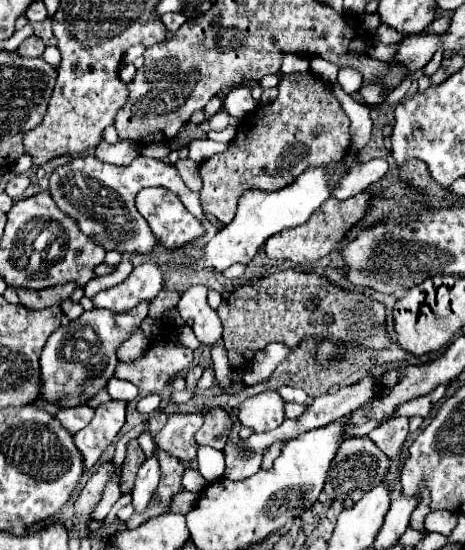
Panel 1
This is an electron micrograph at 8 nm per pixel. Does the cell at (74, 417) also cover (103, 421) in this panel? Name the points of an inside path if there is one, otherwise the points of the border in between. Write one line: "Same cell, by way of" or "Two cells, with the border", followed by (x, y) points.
Two cells, with the border (74, 435), (76, 435), (82, 428), (85, 428), (92, 421), (92, 418), (94, 418), (95, 416), (95, 410)

